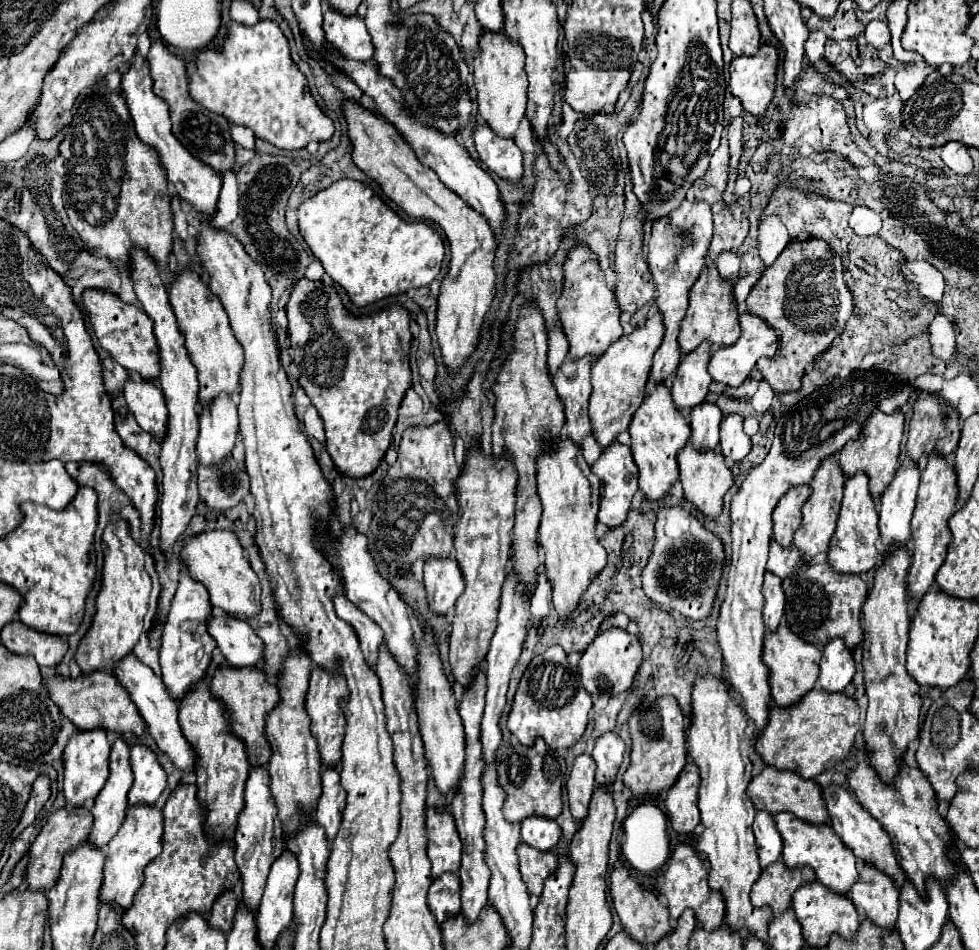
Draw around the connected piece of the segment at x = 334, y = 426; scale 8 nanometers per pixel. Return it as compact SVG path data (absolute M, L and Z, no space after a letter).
M301 279L291 291L291 299L287 303L287 319L293 363L299 369L299 385L305 389L311 405L317 407L321 419L325 421L327 453L345 477L359 479L371 475L391 445L401 399L411 387L409 311L395 303L373 315L347 315L333 285Z

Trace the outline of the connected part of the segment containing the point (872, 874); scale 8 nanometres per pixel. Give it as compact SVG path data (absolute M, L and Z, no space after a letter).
M859 863L857 867L859 879L847 893L849 899L867 919L881 927L893 927L897 923L899 911L899 891L895 891L895 883L891 883L883 871L867 867L867 863Z

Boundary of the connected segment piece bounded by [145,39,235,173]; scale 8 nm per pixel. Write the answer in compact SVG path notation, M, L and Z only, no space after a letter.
M151 41L151 49L147 53L147 63L149 63L149 73L153 79L153 91L157 97L167 101L169 111L171 111L171 121L173 121L173 135L201 161L217 169L219 173L225 169L231 169L235 163L235 143L229 135L229 121L223 115L217 115L213 111L205 111L199 103L195 103L189 95L187 89L187 75L185 75L185 63L181 57L173 55L167 51L167 47L159 41Z

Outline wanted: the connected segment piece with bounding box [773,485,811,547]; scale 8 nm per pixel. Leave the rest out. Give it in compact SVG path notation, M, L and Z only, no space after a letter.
M797 485L783 495L779 505L773 511L773 521L775 521L775 541L781 547L791 547L793 545L793 535L801 527L801 507L811 495L811 489L807 485Z

